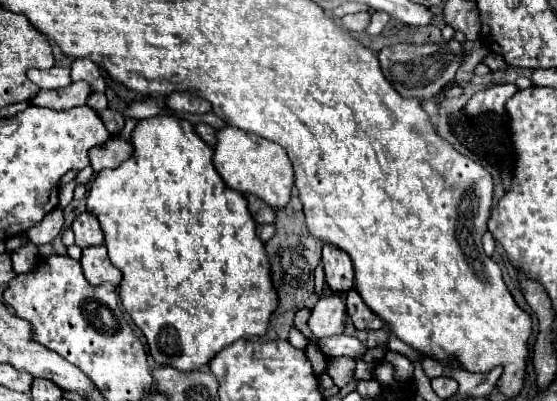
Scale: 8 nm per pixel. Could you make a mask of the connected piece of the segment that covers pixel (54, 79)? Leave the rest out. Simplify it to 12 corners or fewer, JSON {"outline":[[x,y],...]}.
{"outline":[[30,69],[28,79],[40,89],[72,83],[70,69]]}

